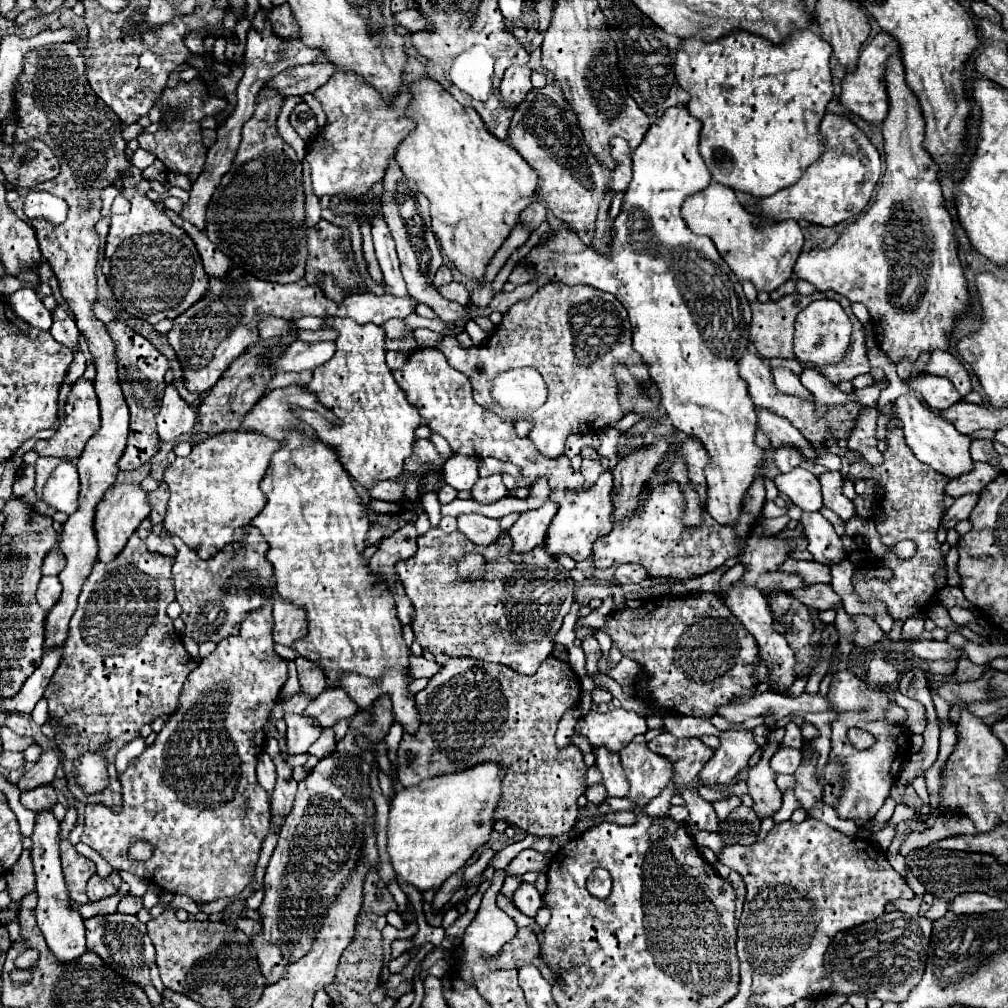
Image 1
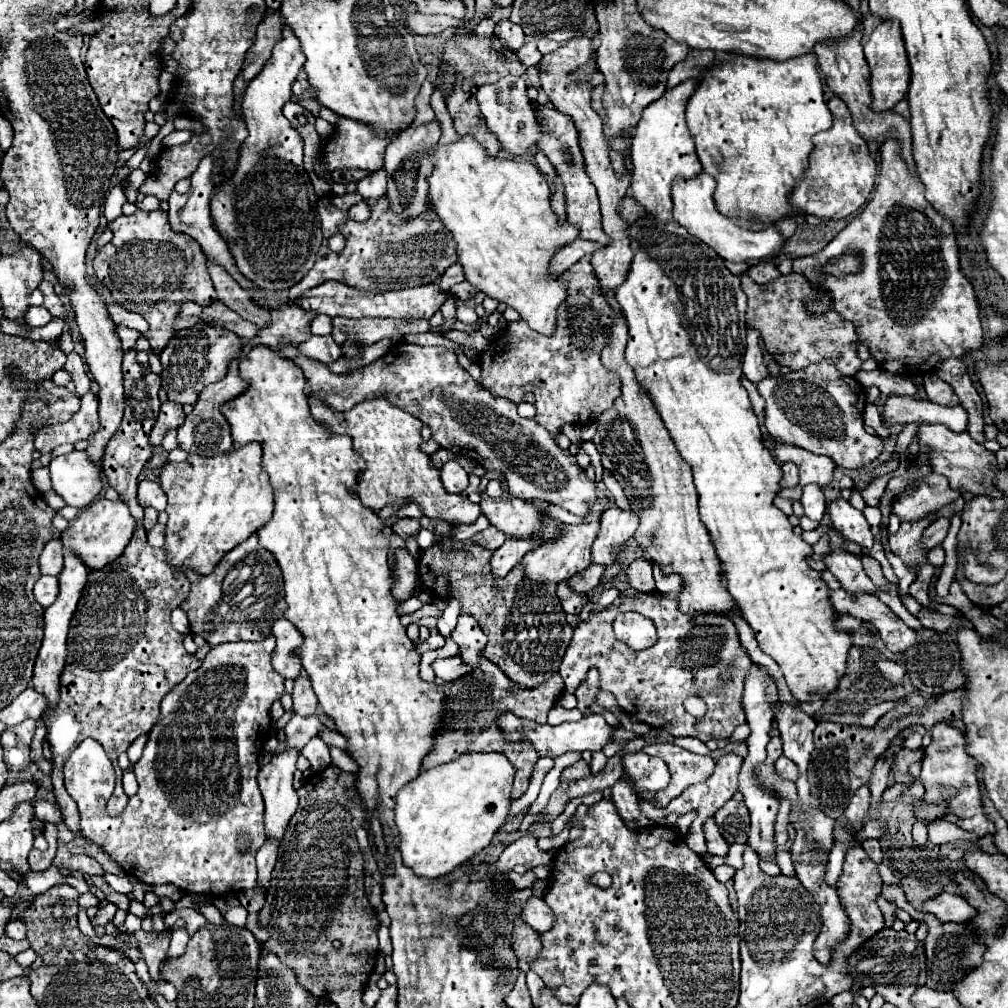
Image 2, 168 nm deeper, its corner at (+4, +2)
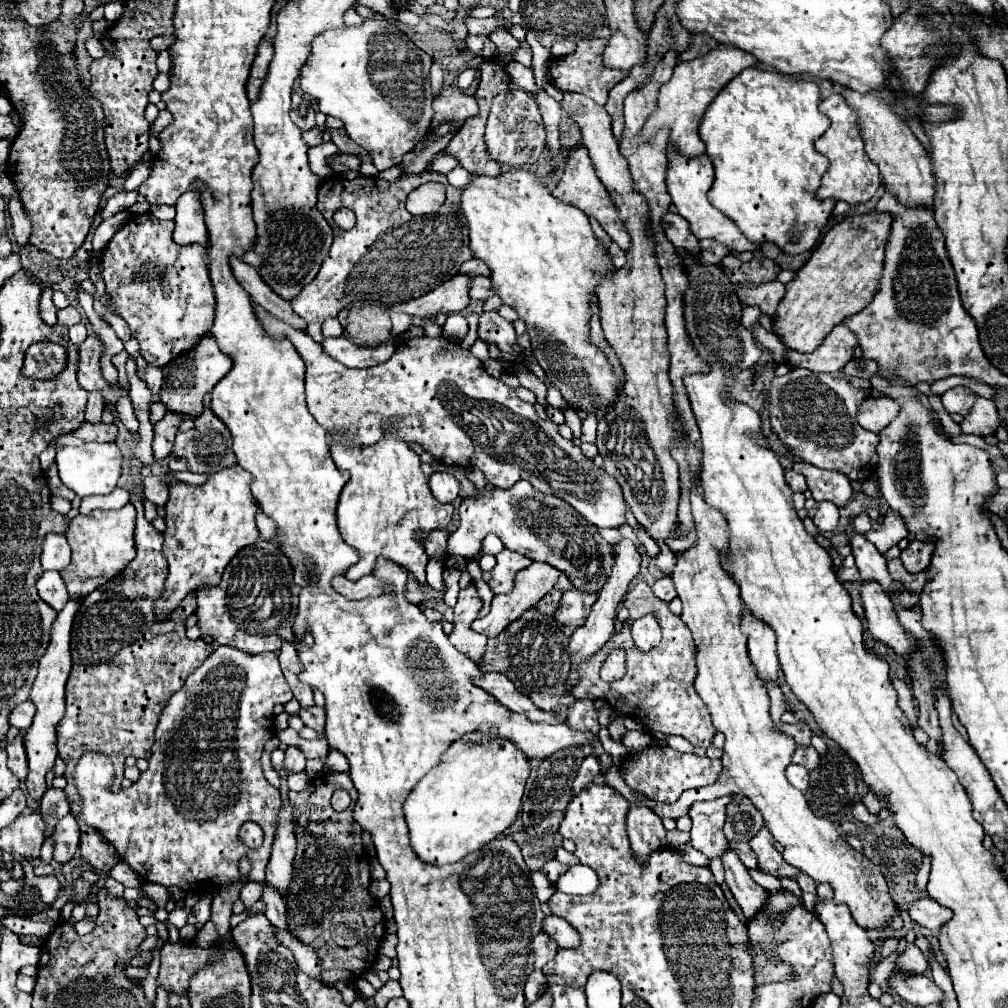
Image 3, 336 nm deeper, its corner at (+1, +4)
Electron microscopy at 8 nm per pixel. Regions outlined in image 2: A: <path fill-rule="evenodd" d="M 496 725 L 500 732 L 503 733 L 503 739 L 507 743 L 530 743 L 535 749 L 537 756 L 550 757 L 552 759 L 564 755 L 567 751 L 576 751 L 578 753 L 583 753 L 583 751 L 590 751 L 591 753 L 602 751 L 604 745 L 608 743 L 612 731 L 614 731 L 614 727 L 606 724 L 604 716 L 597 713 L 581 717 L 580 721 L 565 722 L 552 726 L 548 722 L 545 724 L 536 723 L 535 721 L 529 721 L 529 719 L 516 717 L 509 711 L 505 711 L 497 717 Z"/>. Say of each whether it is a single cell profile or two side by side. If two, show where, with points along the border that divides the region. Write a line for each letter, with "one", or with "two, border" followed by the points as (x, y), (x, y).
A: one

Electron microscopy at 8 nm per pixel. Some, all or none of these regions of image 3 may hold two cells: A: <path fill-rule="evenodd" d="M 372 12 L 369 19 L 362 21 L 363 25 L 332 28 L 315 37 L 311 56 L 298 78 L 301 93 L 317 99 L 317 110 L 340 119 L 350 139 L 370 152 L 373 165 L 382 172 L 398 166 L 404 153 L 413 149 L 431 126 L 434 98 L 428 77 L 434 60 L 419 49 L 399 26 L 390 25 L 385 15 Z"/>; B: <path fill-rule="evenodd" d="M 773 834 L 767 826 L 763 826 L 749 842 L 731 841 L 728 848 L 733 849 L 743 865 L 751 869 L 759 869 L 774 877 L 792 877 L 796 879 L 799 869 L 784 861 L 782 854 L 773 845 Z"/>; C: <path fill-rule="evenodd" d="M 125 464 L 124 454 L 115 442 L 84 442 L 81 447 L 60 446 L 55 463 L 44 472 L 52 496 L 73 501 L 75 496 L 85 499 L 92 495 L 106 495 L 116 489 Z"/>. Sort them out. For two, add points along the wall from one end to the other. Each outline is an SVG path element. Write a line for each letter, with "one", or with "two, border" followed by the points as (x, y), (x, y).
A: one
B: two, border (749, 842), (748, 844), (756, 857), (758, 868)
C: two, border (55, 462), (60, 480), (76, 495)

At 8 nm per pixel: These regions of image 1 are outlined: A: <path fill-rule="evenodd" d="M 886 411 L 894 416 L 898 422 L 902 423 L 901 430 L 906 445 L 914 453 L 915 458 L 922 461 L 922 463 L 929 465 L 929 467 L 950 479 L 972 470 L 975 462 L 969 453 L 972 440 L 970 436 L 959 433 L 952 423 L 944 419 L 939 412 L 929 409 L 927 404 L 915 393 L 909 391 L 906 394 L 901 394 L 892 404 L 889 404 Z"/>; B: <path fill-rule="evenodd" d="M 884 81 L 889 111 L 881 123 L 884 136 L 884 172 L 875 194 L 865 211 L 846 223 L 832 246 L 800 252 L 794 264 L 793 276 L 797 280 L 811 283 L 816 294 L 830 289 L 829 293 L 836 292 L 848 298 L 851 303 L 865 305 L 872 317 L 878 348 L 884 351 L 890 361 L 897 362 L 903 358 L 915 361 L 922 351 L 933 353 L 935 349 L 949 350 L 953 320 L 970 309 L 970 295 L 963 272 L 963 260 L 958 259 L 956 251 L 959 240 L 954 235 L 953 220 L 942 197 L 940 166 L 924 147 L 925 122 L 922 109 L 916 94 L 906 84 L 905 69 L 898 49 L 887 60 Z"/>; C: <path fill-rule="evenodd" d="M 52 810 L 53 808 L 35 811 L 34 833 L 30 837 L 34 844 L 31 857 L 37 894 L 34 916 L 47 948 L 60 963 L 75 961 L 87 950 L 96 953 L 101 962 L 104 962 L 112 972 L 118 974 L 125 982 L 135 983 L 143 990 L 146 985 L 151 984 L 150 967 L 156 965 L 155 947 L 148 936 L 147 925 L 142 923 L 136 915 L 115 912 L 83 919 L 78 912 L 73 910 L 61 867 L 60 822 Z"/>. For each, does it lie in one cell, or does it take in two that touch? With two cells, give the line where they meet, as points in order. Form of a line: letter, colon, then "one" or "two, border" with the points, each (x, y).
A: one
B: one
C: two, border (84, 919), (83, 925), (87, 949)

